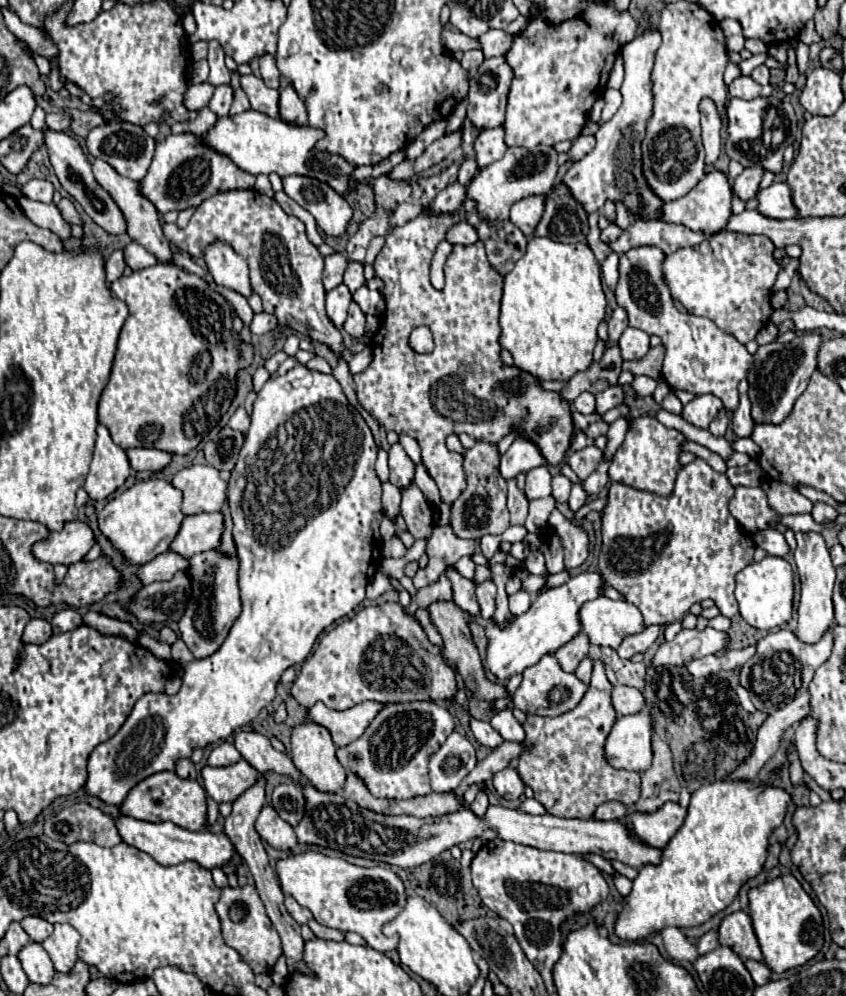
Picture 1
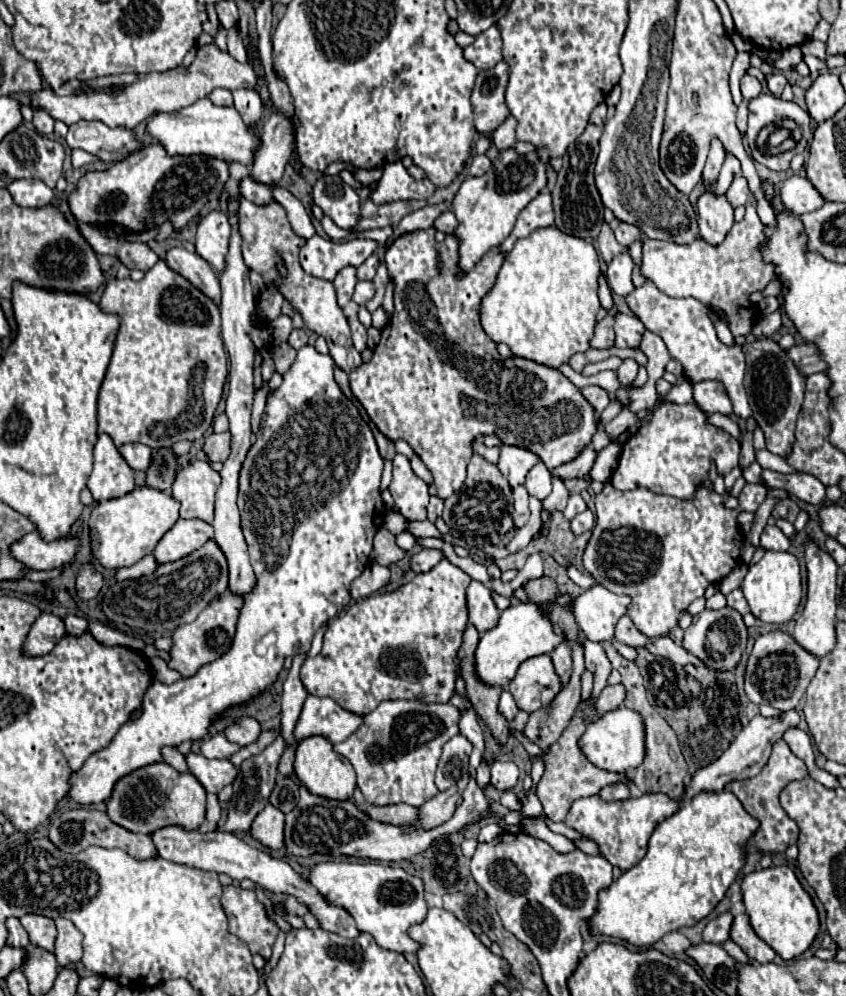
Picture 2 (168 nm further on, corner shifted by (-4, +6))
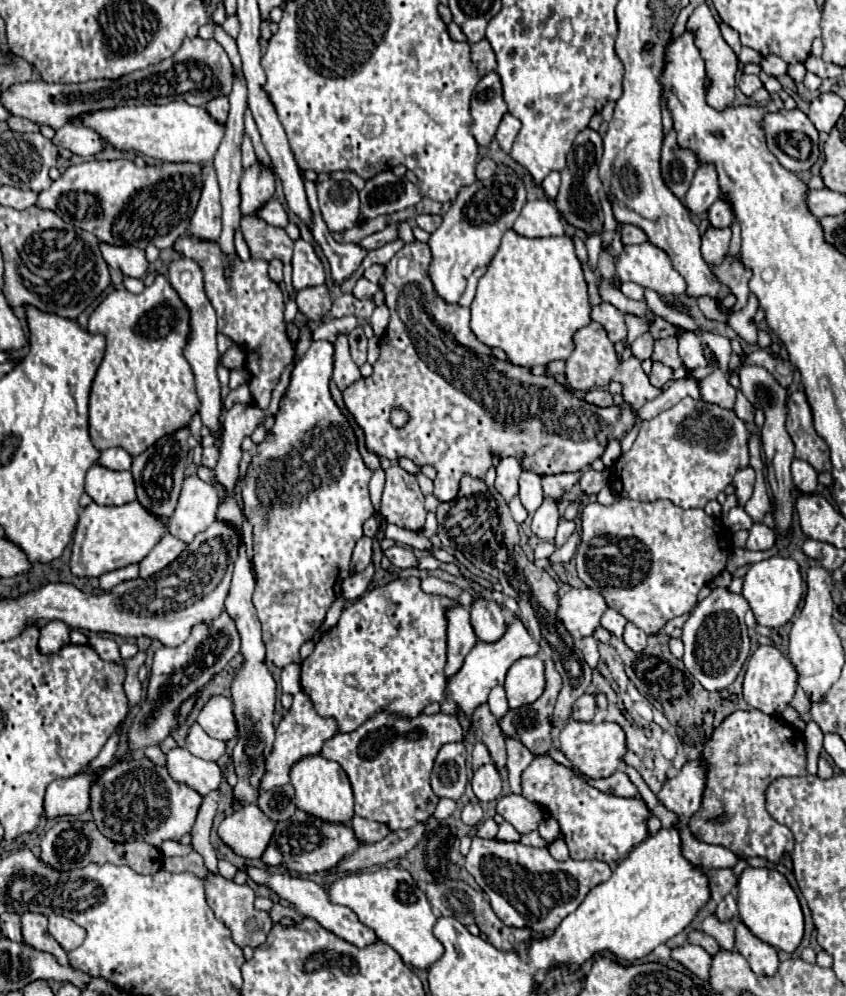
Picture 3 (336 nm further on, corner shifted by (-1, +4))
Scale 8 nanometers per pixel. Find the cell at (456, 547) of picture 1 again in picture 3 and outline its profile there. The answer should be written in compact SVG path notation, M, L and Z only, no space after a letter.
M392 546L390 550L384 550L384 554L390 558L390 562L398 568L416 568L418 566L418 558L414 556L414 552L410 548L402 548L402 546Z

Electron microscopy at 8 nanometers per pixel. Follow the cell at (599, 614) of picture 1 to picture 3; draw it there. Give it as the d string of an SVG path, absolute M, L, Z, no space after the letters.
M572 588L560 596L558 618L570 630L572 638L586 638L600 626L602 614L608 610L606 598L590 588Z

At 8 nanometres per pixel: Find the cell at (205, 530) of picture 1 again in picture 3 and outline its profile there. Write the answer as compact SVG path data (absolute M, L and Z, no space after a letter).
M166 532L162 536L162 540L150 550L150 554L140 562L140 576L152 576L156 572L160 572L164 566L168 566L170 562L174 562L180 552L186 550L186 542L174 538L170 532Z

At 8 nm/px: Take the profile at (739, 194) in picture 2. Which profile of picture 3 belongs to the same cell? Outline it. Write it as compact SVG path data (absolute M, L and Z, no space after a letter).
M720 196L720 198L710 206L710 210L708 210L708 220L710 220L710 224L716 226L716 228L726 228L726 226L730 226L730 224L734 222L732 204L730 204L724 196Z

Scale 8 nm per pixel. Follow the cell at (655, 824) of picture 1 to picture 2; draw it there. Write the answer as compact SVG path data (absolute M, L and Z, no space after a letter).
M643 794L641 798L627 798L619 802L605 802L601 796L589 796L575 800L565 816L565 824L577 830L581 836L597 842L599 854L621 870L629 870L647 852L647 842L661 820L677 812L677 802L665 794Z

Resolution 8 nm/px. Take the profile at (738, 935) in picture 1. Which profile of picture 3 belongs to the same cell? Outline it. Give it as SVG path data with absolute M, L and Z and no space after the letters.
M740 920L736 924L736 950L748 960L750 968L756 974L772 976L778 970L778 954L776 950L756 938Z

